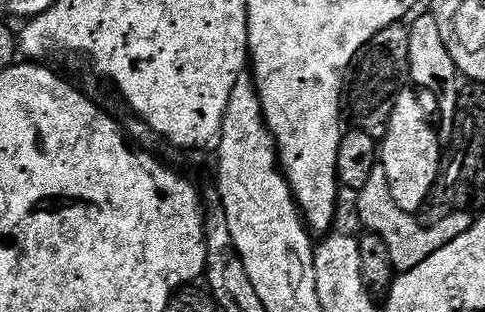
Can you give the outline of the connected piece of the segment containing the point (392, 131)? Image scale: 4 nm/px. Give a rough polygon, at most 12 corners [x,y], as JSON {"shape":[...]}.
{"shape":[[411,88],[381,138],[389,192],[419,212],[439,175],[439,138]]}

